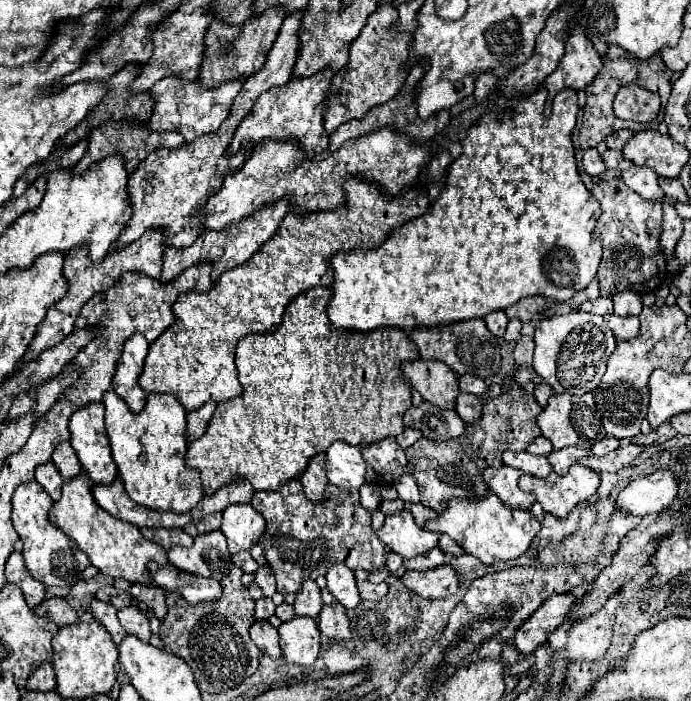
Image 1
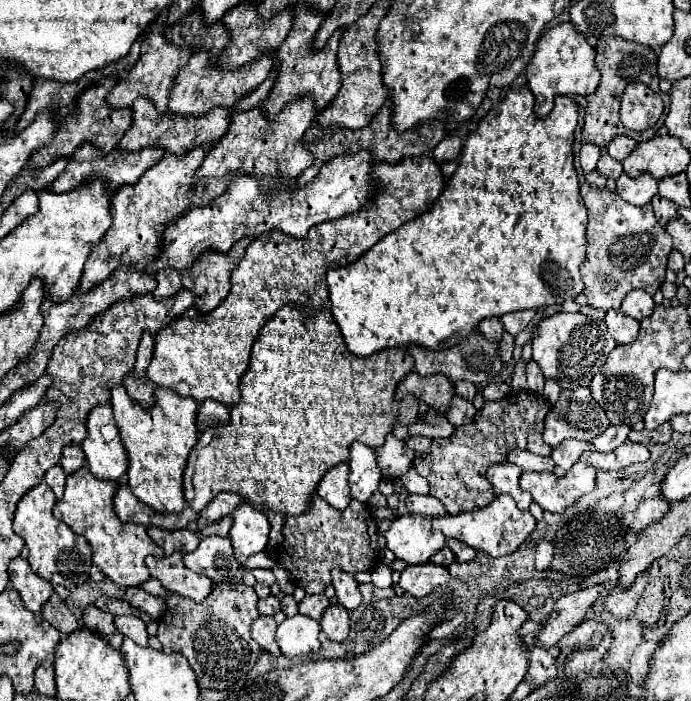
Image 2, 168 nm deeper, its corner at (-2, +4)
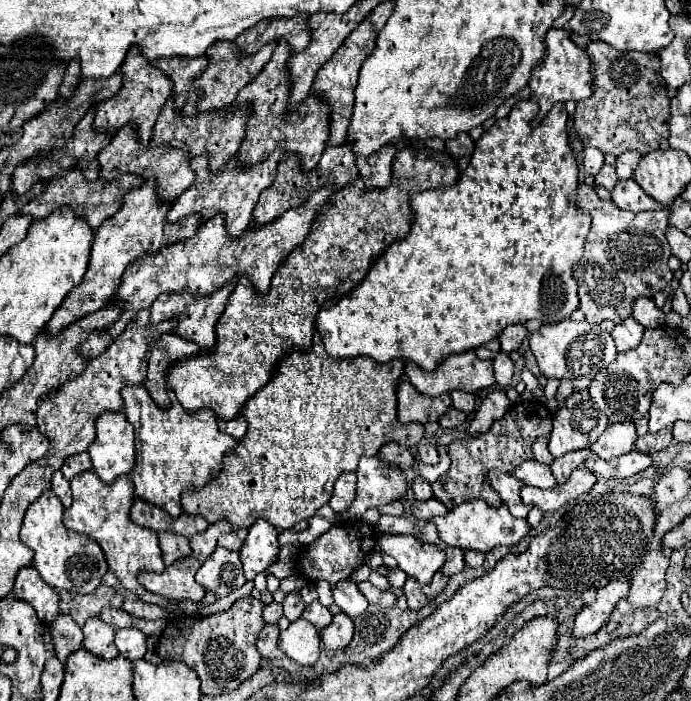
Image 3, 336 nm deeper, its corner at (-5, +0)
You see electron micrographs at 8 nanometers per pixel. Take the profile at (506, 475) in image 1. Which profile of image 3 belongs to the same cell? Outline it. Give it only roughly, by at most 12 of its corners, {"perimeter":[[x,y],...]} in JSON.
{"perimeter":[[488,473],[492,489],[514,517],[526,517],[532,505],[520,501],[524,483],[510,473]]}

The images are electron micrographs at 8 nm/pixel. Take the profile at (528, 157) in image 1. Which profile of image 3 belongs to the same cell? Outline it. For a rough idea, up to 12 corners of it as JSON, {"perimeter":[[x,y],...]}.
{"perimeter":[[518,101],[316,327],[426,371],[568,319],[590,215]]}

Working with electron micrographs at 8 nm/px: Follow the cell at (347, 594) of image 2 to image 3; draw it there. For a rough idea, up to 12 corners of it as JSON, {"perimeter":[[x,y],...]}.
{"perimeter":[[350,579],[332,589],[334,603],[352,619],[368,607]]}

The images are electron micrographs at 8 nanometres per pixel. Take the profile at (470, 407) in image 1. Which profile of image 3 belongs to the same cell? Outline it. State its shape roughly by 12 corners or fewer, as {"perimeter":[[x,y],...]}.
{"perimeter":[[454,407],[446,411],[440,425],[446,429],[468,423],[468,415]]}

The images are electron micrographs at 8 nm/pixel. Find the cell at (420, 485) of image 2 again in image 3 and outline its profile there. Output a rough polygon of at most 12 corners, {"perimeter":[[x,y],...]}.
{"perimeter":[[414,477],[410,489],[416,499],[430,499],[430,483],[420,477]]}

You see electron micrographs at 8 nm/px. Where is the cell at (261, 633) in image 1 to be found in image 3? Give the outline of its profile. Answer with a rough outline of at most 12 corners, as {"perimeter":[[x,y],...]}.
{"perimeter":[[278,625],[262,627],[256,647],[264,659],[284,657]]}

